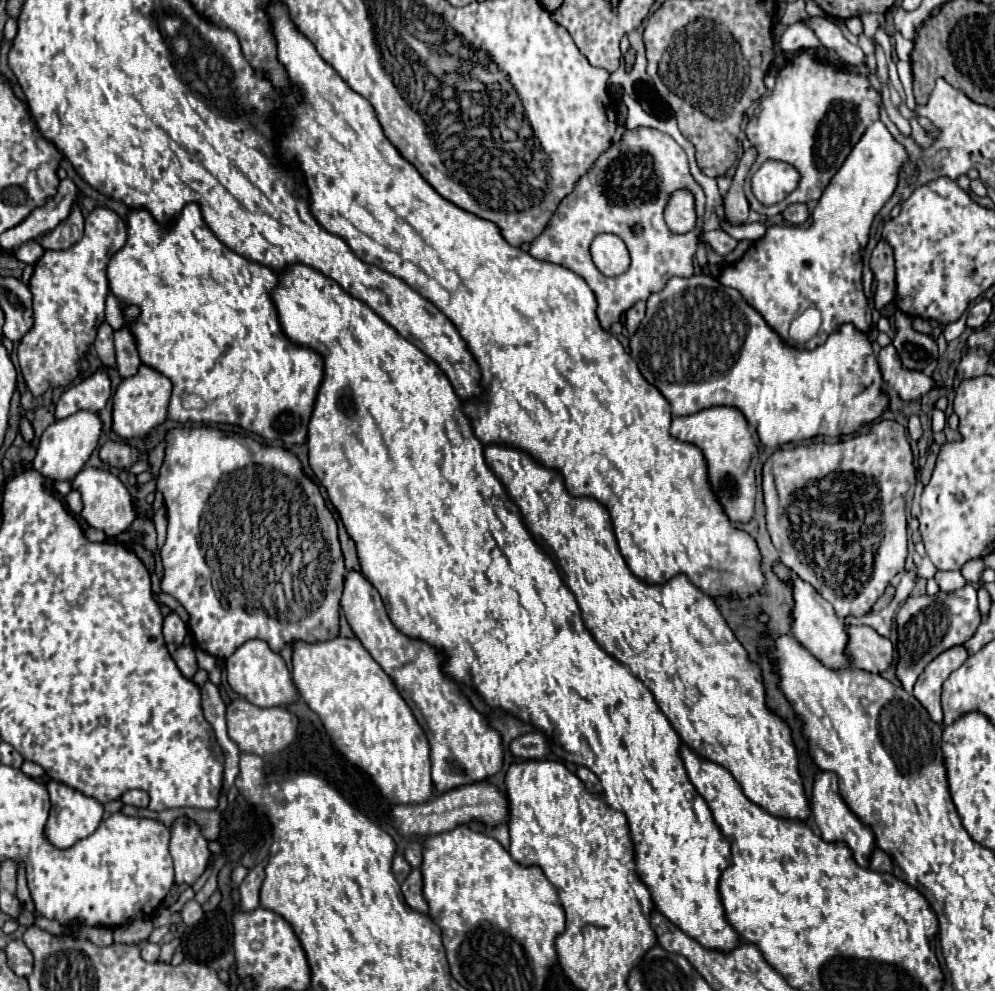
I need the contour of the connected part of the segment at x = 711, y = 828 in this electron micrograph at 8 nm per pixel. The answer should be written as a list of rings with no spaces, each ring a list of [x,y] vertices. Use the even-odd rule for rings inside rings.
[[[290,264],[280,270],[278,284],[270,290],[270,296],[274,300],[274,306],[278,310],[280,326],[286,334],[286,338],[304,348],[312,348],[318,352],[324,360],[324,380],[320,384],[314,412],[308,424],[308,460],[310,468],[314,470],[316,478],[322,482],[322,486],[328,492],[330,502],[338,510],[350,538],[356,542],[360,568],[364,576],[374,584],[374,588],[380,592],[382,602],[386,606],[386,612],[394,626],[404,632],[406,636],[420,638],[446,654],[444,670],[448,676],[462,684],[474,686],[480,696],[496,708],[502,708],[514,716],[518,716],[524,722],[530,722],[538,730],[542,730],[550,740],[558,742],[576,764],[588,766],[598,778],[604,788],[606,802],[622,812],[628,820],[630,838],[634,844],[634,862],[636,872],[642,878],[642,882],[648,886],[652,900],[656,908],[672,920],[680,930],[684,930],[688,936],[704,944],[706,948],[720,948],[722,952],[730,952],[738,944],[738,934],[724,918],[724,908],[718,894],[718,880],[722,870],[730,864],[730,844],[722,836],[720,828],[716,826],[712,812],[706,804],[706,800],[696,792],[694,784],[688,780],[686,768],[680,758],[680,738],[676,730],[670,726],[668,718],[660,712],[652,692],[642,684],[640,678],[636,678],[624,664],[620,664],[616,658],[612,658],[586,630],[578,602],[574,594],[564,584],[558,566],[554,560],[540,550],[540,546],[534,542],[532,534],[526,530],[520,508],[510,500],[504,484],[496,478],[496,474],[488,468],[484,460],[484,444],[476,438],[472,430],[472,422],[462,412],[462,402],[456,396],[450,380],[446,374],[438,368],[434,360],[430,360],[422,350],[418,350],[412,342],[402,338],[388,322],[384,322],[374,310],[370,310],[364,302],[356,300],[348,292],[344,292],[332,278],[324,276],[322,272],[306,266],[306,264]]]

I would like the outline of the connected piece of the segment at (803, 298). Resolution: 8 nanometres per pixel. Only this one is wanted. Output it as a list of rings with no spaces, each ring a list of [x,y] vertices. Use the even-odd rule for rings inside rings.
[[[880,120],[874,122],[864,132],[860,142],[852,148],[850,156],[846,158],[842,168],[834,174],[828,188],[824,190],[818,206],[812,212],[814,224],[808,226],[808,228],[788,226],[788,224],[770,226],[766,230],[766,236],[760,238],[758,242],[754,242],[748,248],[748,252],[736,264],[730,264],[722,270],[722,274],[718,276],[718,282],[724,284],[724,286],[730,286],[730,288],[736,288],[742,294],[742,298],[752,308],[756,308],[762,314],[762,318],[788,344],[794,344],[788,336],[790,322],[794,320],[794,316],[800,310],[806,310],[806,308],[820,310],[822,320],[824,320],[824,328],[818,330],[818,334],[810,342],[806,342],[804,346],[822,344],[826,340],[826,336],[830,336],[844,322],[852,322],[858,330],[868,332],[870,324],[872,324],[872,312],[870,312],[868,300],[866,300],[864,290],[862,290],[862,252],[868,244],[872,220],[880,212],[880,208],[892,198],[892,194],[898,186],[898,172],[900,172],[900,168],[904,166],[906,160],[908,160],[906,148],[900,142],[894,140],[890,130]]]

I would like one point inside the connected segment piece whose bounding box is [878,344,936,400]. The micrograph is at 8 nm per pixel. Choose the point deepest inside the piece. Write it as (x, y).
(909, 385)

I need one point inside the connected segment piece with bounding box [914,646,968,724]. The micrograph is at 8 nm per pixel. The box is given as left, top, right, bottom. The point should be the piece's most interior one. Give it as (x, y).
(927, 690)

